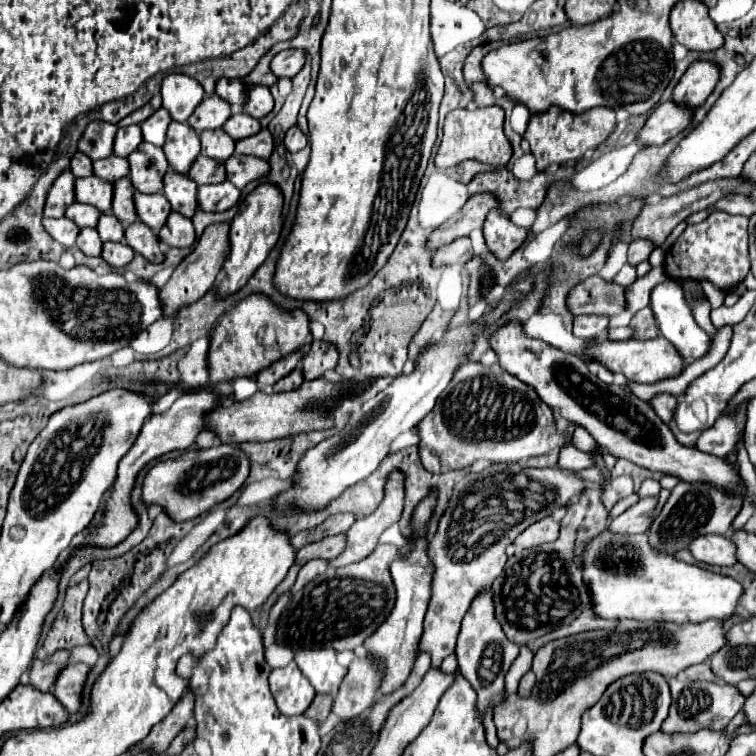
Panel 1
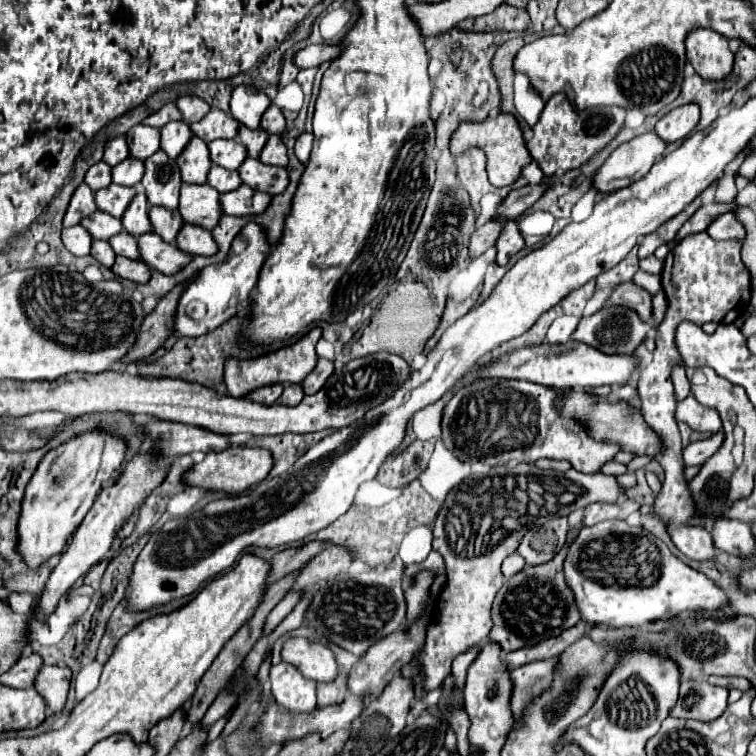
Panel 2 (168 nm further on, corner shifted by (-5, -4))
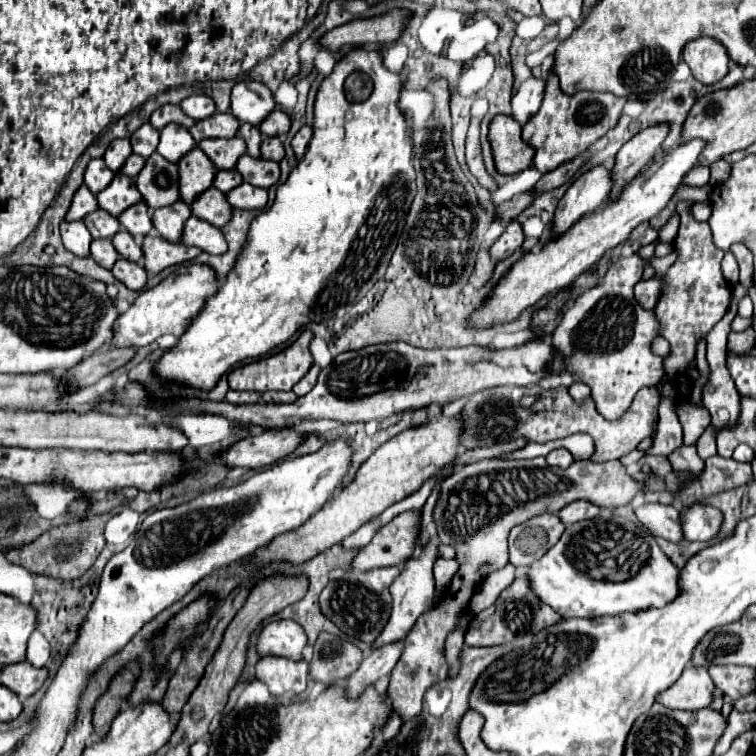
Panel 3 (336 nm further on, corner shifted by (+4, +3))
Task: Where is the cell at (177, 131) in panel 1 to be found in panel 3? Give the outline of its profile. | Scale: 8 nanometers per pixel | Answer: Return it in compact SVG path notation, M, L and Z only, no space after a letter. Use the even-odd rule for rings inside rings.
M194 150L184 158L184 162L178 162L180 172L180 194L186 204L192 204L194 198L198 198L202 192L206 192L216 176L216 166L210 162L210 158L202 150Z

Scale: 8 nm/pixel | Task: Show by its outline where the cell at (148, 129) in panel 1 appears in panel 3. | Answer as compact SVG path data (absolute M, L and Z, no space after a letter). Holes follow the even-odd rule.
M180 124L166 126L160 132L160 144L158 144L158 154L168 158L168 162L178 164L188 152L196 148L196 140L190 136L188 128Z

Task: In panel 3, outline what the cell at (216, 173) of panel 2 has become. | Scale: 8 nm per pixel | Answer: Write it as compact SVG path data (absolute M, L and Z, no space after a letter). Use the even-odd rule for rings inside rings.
M218 170L216 172L216 178L214 178L214 186L220 190L220 192L230 192L232 188L240 186L244 180L240 176L238 170Z

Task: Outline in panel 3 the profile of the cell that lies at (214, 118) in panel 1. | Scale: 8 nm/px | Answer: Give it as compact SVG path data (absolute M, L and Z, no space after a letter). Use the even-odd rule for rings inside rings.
M216 112L212 118L198 120L196 126L190 128L190 134L196 138L196 142L204 138L234 138L238 134L240 122L232 114Z

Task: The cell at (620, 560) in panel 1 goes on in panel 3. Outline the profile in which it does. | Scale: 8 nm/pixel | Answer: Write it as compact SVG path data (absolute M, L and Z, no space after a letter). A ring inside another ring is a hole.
M612 516L610 520L594 518L584 520L568 526L558 540L542 558L532 562L528 568L528 584L530 590L552 610L556 610L562 618L596 618L596 616L616 616L622 612L646 610L646 608L660 608L666 606L672 598L676 598L678 590L678 570L666 558L666 554L656 544L656 538L648 534L638 522L630 522L626 518Z

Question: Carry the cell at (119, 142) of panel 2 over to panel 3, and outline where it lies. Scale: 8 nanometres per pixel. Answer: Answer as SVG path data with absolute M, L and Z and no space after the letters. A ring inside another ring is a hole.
M120 140L120 142L112 142L112 146L108 146L106 154L104 154L104 162L108 164L108 168L112 172L120 172L122 166L126 164L128 156L132 154L132 146L130 140Z

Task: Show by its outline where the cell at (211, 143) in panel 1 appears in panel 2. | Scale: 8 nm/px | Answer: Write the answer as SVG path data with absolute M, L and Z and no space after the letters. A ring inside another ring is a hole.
M237 139L211 141L209 151L211 151L211 161L229 171L237 171L241 161L245 161L247 157L247 149Z

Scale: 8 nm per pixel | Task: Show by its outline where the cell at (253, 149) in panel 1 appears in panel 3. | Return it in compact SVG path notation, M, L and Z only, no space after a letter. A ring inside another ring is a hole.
M264 138L262 142L262 158L264 160L274 160L280 162L284 158L284 146L280 142L280 138Z

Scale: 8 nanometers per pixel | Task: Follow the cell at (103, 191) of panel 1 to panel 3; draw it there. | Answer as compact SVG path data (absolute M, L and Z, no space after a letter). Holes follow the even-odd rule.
M122 174L122 178L116 176L116 178L108 184L108 188L104 188L96 198L98 198L100 208L104 208L106 212L110 212L110 214L116 216L116 218L118 218L126 208L130 208L130 206L134 206L136 202L142 200L142 198L140 198L140 192L136 190L134 180L128 178L128 176L124 176L124 174Z

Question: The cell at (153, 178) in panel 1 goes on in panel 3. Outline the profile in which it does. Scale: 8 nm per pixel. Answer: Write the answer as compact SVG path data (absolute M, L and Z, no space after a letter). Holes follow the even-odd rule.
M152 154L144 170L136 176L136 186L150 208L164 208L178 202L178 166Z

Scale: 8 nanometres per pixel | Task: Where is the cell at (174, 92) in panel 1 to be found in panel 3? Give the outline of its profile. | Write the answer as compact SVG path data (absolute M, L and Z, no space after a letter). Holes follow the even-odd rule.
M192 94L190 98L186 98L180 108L184 110L184 114L196 118L196 120L204 120L208 116L212 116L216 112L216 104L210 96L206 94Z

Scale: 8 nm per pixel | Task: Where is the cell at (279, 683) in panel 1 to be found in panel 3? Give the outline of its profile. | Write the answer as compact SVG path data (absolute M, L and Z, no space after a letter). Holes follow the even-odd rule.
M264 656L256 664L256 680L264 682L274 696L286 692L300 694L308 682L308 662L280 656Z

